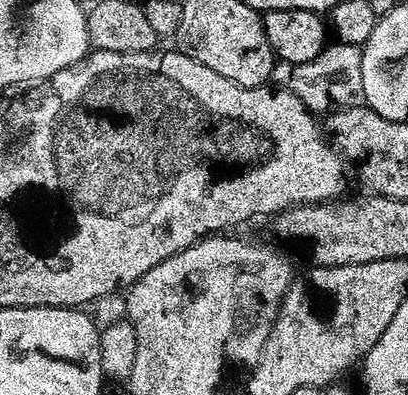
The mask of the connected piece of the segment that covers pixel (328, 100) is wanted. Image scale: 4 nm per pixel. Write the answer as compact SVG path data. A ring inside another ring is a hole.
M334 40L314 60L308 60L304 64L275 61L272 82L275 87L295 94L312 112L333 112L363 105L362 47Z

